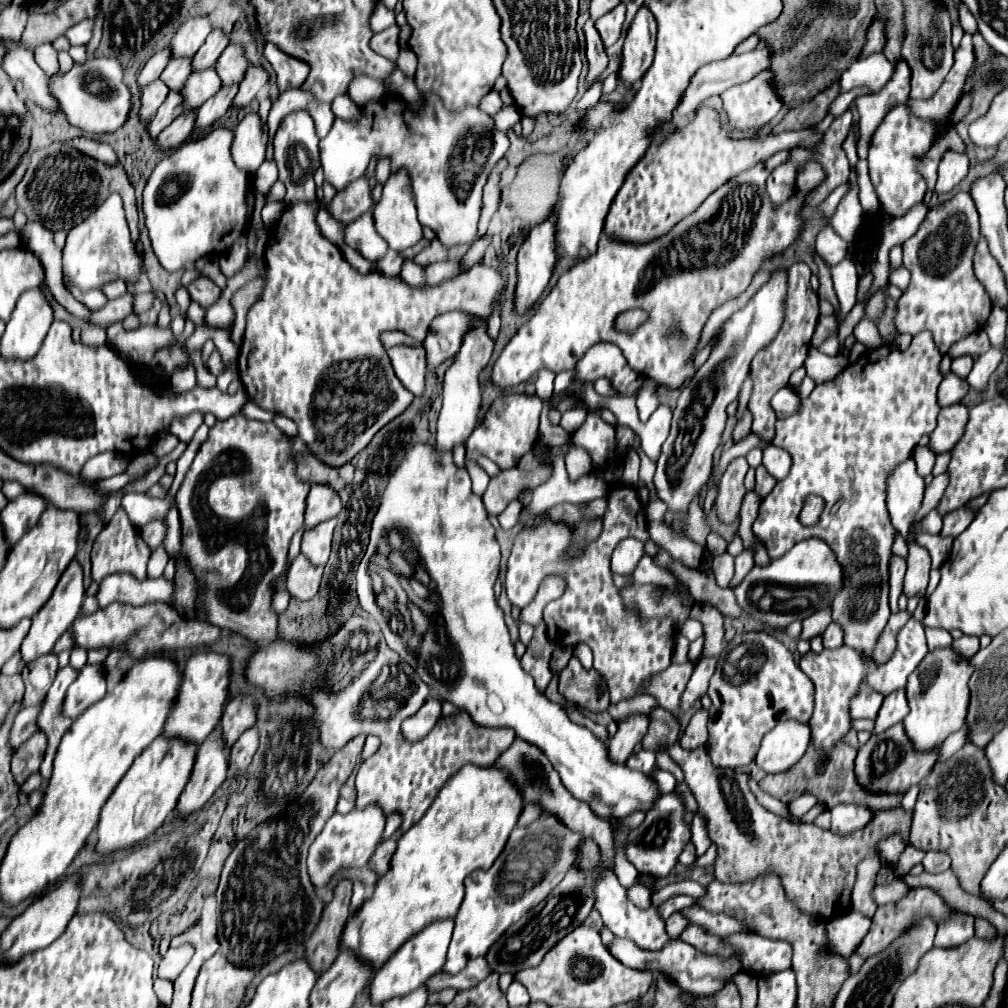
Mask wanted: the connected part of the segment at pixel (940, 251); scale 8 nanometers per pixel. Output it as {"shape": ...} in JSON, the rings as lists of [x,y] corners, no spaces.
{"shape":[[[960,191],[950,201],[928,211],[916,235],[904,243],[904,267],[912,277],[896,305],[894,325],[900,333],[916,335],[926,329],[934,335],[938,349],[946,355],[956,341],[984,327],[992,311],[992,299],[976,279],[972,267],[978,239],[978,211],[970,193]]]}

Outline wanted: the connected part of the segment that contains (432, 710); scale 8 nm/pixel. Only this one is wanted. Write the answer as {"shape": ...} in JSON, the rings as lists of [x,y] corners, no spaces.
{"shape":[[[426,699],[426,703],[418,709],[416,715],[408,717],[402,723],[402,733],[410,741],[420,741],[424,735],[430,733],[430,729],[438,723],[440,719],[440,701],[438,699]]]}

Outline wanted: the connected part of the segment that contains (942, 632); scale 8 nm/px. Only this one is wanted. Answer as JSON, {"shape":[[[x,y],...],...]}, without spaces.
{"shape":[[[926,629],[926,639],[928,639],[928,649],[936,649],[936,647],[948,647],[952,643],[952,635],[946,629]]]}

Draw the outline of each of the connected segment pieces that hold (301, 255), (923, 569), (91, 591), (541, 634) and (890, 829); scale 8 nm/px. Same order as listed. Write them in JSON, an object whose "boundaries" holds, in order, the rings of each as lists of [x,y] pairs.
{"boundaries":[[[[320,201],[316,203],[296,203],[296,205],[288,205],[282,219],[272,227],[270,231],[270,237],[268,237],[268,247],[266,247],[266,267],[268,267],[268,273],[266,273],[266,287],[264,287],[264,293],[262,297],[252,305],[252,309],[248,311],[248,325],[246,325],[246,333],[244,333],[244,339],[242,339],[242,345],[240,345],[240,355],[238,355],[238,373],[240,373],[240,379],[248,391],[248,397],[260,405],[262,409],[270,411],[270,413],[278,413],[278,415],[284,415],[292,419],[296,425],[298,425],[298,435],[304,439],[304,443],[316,453],[318,459],[324,459],[324,463],[334,463],[334,467],[350,461],[356,453],[360,453],[370,441],[372,437],[386,425],[390,423],[392,419],[396,419],[414,399],[412,393],[408,393],[404,387],[400,387],[400,381],[396,379],[394,371],[392,371],[392,365],[390,365],[390,359],[388,359],[388,353],[380,341],[380,333],[384,329],[398,330],[406,335],[415,337],[415,339],[423,342],[428,329],[430,329],[430,323],[434,317],[442,315],[442,313],[450,313],[450,311],[466,311],[470,315],[476,315],[476,317],[482,317],[482,319],[488,319],[494,311],[494,303],[502,301],[504,299],[504,289],[506,289],[506,277],[502,275],[502,271],[498,267],[488,267],[484,263],[478,263],[474,265],[468,273],[462,273],[460,277],[448,281],[448,283],[440,283],[436,287],[428,287],[428,289],[414,289],[410,285],[406,285],[400,277],[388,277],[384,273],[378,273],[378,271],[372,271],[372,273],[366,273],[366,275],[360,275],[356,269],[348,267],[348,263],[344,263],[344,255],[340,253],[340,249],[330,243],[322,233],[320,233],[320,227],[316,223],[316,211],[320,209]]],[[[910,543],[908,547],[908,571],[904,577],[904,595],[910,599],[914,595],[924,597],[928,587],[928,573],[930,573],[930,555],[924,547]]],[[[92,581],[90,587],[85,592],[81,614],[82,615],[91,615],[99,609],[96,599],[94,599],[95,594],[97,593],[99,584]]],[[[542,621],[540,625],[534,627],[534,637],[528,643],[526,653],[520,659],[524,671],[532,675],[532,679],[538,685],[540,691],[544,691],[546,685],[550,683],[550,679],[552,679],[552,673],[548,671],[548,663],[550,663],[554,647],[556,647],[556,643],[552,643],[548,639],[548,635],[546,635],[546,623]]],[[[674,743],[670,747],[666,747],[668,755],[680,765],[680,769],[684,771],[686,783],[692,791],[692,795],[698,801],[698,815],[704,817],[706,821],[706,831],[710,841],[716,845],[716,861],[714,861],[714,877],[722,883],[730,883],[730,881],[748,881],[748,879],[756,879],[756,875],[760,873],[776,873],[782,879],[782,885],[786,887],[786,895],[804,911],[810,913],[814,917],[820,919],[832,919],[834,915],[840,915],[844,909],[848,909],[848,899],[856,881],[856,865],[866,857],[866,855],[874,855],[874,847],[880,839],[892,835],[894,831],[898,831],[906,841],[908,841],[908,827],[910,827],[910,813],[904,813],[900,807],[892,809],[892,811],[880,811],[876,813],[876,819],[872,819],[872,823],[868,823],[868,827],[862,827],[846,837],[834,835],[830,831],[824,831],[812,823],[802,823],[802,825],[794,825],[788,823],[784,819],[780,819],[778,815],[766,811],[756,797],[752,795],[752,791],[748,789],[748,775],[740,769],[722,769],[722,767],[714,767],[712,761],[708,759],[706,749],[682,749],[680,743]]]]}

